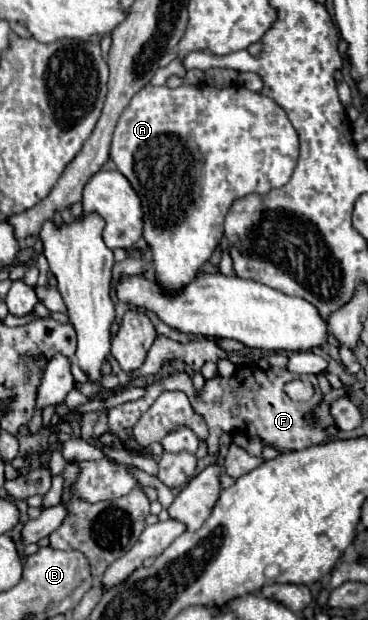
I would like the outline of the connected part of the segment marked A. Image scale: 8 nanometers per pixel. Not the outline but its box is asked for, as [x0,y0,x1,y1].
[110,84,298,294]

